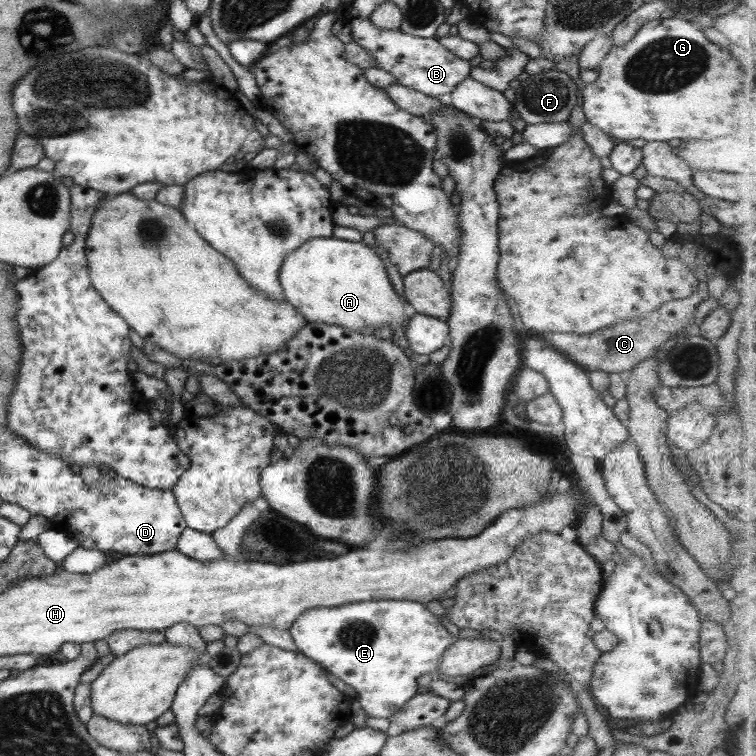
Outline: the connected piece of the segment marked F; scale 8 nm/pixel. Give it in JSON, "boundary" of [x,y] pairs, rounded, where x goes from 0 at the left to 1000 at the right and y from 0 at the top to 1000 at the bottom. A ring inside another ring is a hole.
{"boundary":[[[734,89],[700,99],[680,116],[680,124],[679,144],[696,164],[747,163],[754,155],[755,144],[763,138],[758,107]]]}

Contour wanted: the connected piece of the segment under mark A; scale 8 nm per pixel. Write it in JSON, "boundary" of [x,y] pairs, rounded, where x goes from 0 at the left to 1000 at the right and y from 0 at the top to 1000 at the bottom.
{"boundary":[[[439,313],[410,315],[374,340],[368,374],[376,397],[406,427],[422,425],[471,438],[480,431],[496,435],[512,430],[519,438],[537,435],[541,419],[533,413],[533,398],[512,369],[507,347],[496,332],[478,320]]]}

